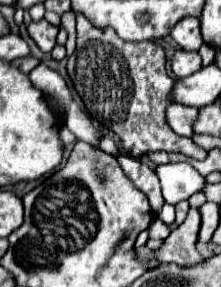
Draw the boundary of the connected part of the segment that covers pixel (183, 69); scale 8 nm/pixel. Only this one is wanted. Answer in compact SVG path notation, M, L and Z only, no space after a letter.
M178 50L172 58L172 70L178 78L186 78L194 72L198 72L202 68L202 60L198 52L186 52L186 50Z

